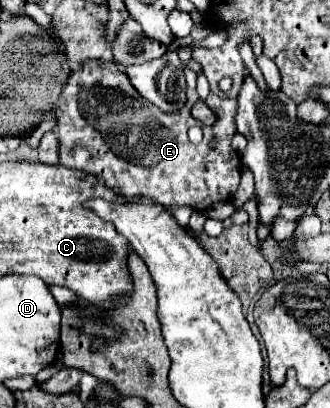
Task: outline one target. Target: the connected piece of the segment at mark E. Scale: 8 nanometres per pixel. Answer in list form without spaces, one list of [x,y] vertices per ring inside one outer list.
[[[87,61],[81,65],[81,71],[71,73],[69,81],[63,85],[63,93],[57,103],[57,137],[59,137],[59,159],[61,165],[87,171],[103,179],[109,187],[117,189],[125,197],[133,197],[135,193],[143,193],[161,205],[187,205],[195,211],[205,211],[213,203],[229,201],[241,179],[241,155],[233,151],[231,137],[235,135],[235,109],[237,99],[219,99],[215,95],[207,97],[207,105],[217,113],[215,127],[203,127],[203,141],[193,145],[187,137],[187,129],[199,125],[197,119],[191,117],[191,107],[197,101],[195,81],[197,75],[191,69],[185,69],[187,79],[187,101],[179,113],[161,113],[155,105],[143,99],[139,93],[127,93],[127,87],[133,87],[123,73],[123,69],[113,61]]]

